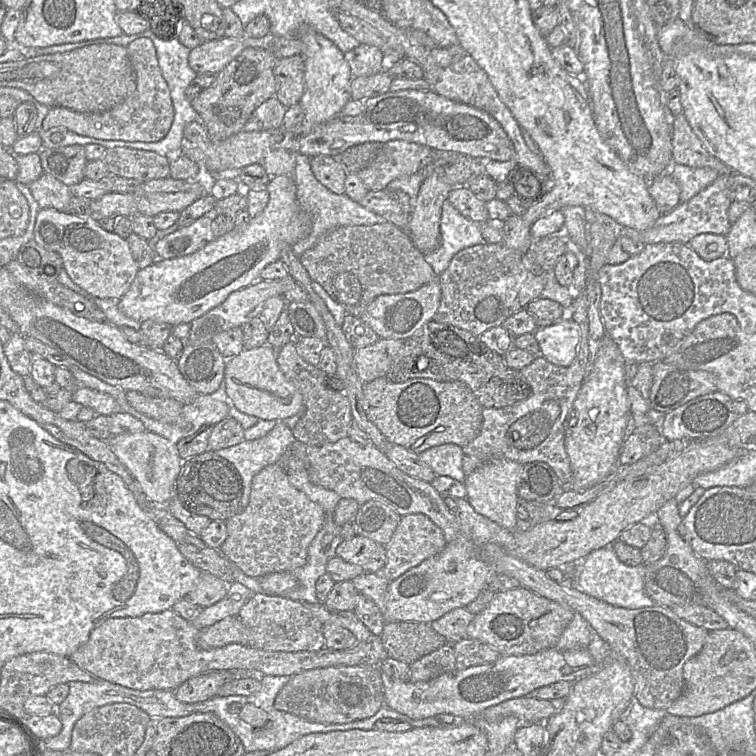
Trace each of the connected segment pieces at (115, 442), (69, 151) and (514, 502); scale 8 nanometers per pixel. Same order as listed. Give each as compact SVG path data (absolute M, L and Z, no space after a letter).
M149 431L120 434L105 441L109 443L120 462L138 481L143 492L150 500L167 505L168 501L176 495L176 480L183 463L176 444L161 435Z
M83 146L42 149L39 155L44 173L50 174L63 184L72 186L85 179L84 170L88 160Z
M496 459L481 465L465 478L466 499L477 513L499 526L508 530L517 529L516 509L519 503L518 485L521 470L520 463L508 459Z

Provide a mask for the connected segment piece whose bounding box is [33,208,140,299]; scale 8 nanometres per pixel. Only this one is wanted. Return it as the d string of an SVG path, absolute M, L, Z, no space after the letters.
M42 208L36 218L33 240L45 249L57 252L71 280L91 296L100 299L122 297L140 269L127 240L104 230L92 216Z

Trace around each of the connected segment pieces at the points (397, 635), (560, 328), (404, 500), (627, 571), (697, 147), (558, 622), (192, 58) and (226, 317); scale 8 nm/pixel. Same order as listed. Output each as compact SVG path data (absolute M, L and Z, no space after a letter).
M420 622L385 623L380 637L388 658L409 665L448 644L430 624Z
M569 316L538 328L534 336L540 347L540 355L557 366L569 366L577 354L580 341L578 324Z
M344 437L334 443L307 446L307 471L313 484L334 491L341 498L352 498L360 506L374 500L388 505L400 516L424 514L442 530L447 543L457 537L459 518L449 511L432 483L402 472L372 443L363 445Z
M613 546L592 551L580 563L580 574L576 578L576 588L581 592L605 601L613 606L638 609L655 606L644 588L645 564L627 566L619 560Z
M683 113L671 125L672 163L694 168L711 168L719 174L734 173L712 156L691 129Z
M522 586L495 594L489 605L476 614L466 629L466 638L479 640L495 648L501 656L531 655L554 648L574 617L574 611L544 598Z
M222 37L216 40L203 41L190 50L188 63L197 74L211 73L217 75L246 46L246 38Z
M288 274L282 279L259 279L246 288L232 292L221 304L190 322L190 331L188 336L185 339L181 339L184 343L184 347L212 341L213 336L217 333L234 327L242 327L252 318L259 316L263 310L265 302L269 298L274 296L283 296L285 291L291 288L294 283L296 283L296 281Z

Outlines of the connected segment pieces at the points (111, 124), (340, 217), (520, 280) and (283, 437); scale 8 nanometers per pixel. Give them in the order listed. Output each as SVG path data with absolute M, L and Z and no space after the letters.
M142 37L127 46L127 53L136 76L136 88L131 95L115 107L94 113L52 107L43 129L63 126L78 135L126 142L157 142L164 138L173 122L174 109L168 85L158 66L155 47L150 39Z
M303 154L295 155L295 168L292 174L296 185L296 197L305 223L308 225L307 235L291 246L292 252L299 258L305 251L314 247L325 233L339 226L359 226L382 224L386 220L362 207L346 194L335 194L323 186L313 175L310 167L310 159Z
M483 243L457 252L449 266L438 275L441 299L434 320L459 327L479 336L492 327L500 326L512 314L539 298L546 284L546 275L531 273L523 262L523 255L506 247L503 243Z
M302 411L280 421L262 438L243 440L237 445L214 451L236 467L244 482L245 491L240 501L239 513L249 503L253 477L268 465L282 464L289 447L296 441L292 429L301 415Z

